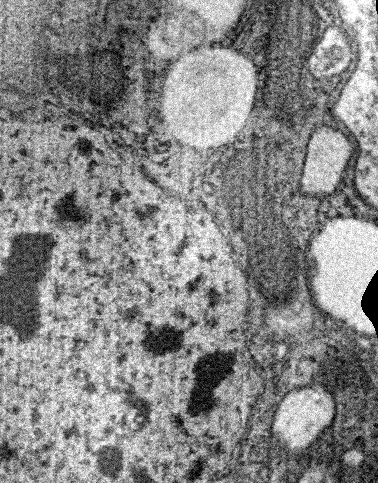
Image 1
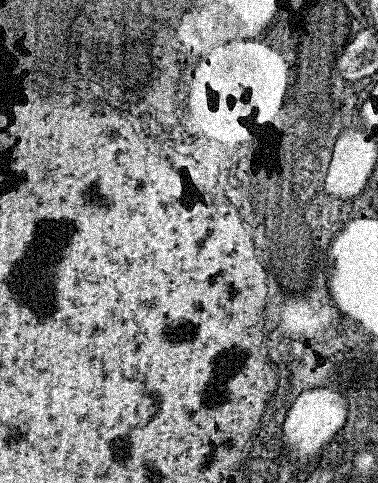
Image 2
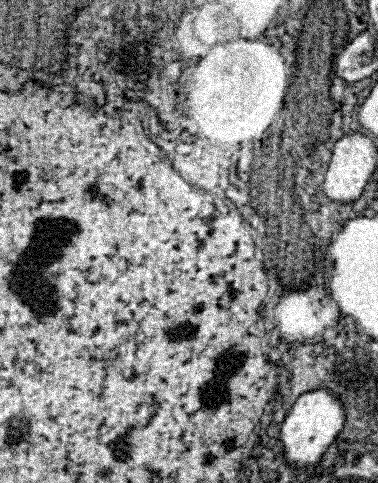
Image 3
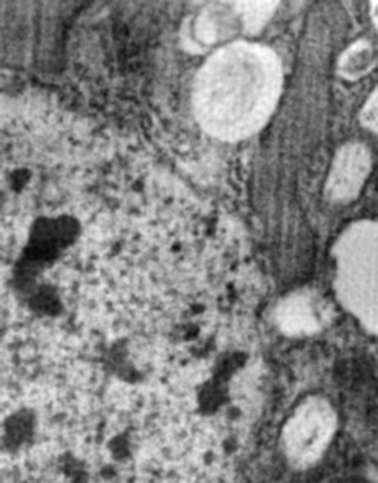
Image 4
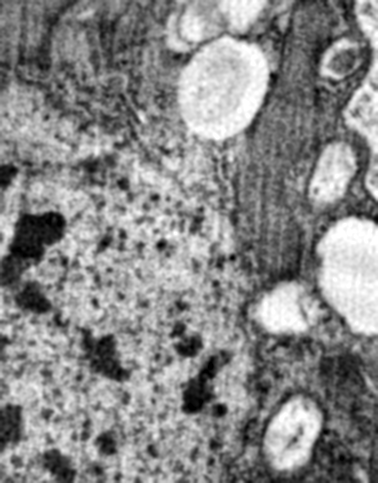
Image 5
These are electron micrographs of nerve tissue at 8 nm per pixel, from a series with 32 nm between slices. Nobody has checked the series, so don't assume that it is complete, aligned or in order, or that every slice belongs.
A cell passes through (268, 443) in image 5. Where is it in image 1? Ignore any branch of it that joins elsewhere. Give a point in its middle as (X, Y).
(301, 417)

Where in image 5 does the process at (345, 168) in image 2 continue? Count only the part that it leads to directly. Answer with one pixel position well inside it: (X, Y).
(339, 162)

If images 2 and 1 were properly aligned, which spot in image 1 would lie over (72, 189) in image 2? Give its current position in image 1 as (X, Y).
(48, 203)

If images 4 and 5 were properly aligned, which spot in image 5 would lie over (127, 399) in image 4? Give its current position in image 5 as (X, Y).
(113, 396)

